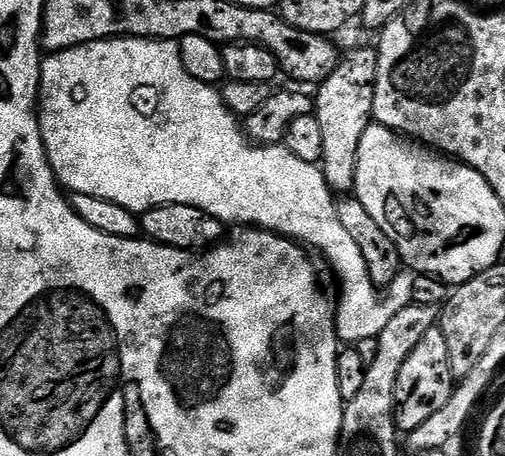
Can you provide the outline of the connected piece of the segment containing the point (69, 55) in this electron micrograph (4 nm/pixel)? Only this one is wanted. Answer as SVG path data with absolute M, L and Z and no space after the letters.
M121 37L118 39L103 39L97 43L84 43L81 47L71 47L68 51L57 51L49 54L40 64L40 93L38 96L38 118L40 120L40 132L44 148L48 154L48 160L56 174L56 181L61 188L78 194L88 194L90 197L105 199L114 205L124 206L125 209L135 213L143 213L155 207L166 205L190 205L202 209L205 215L213 215L225 225L231 223L244 223L245 228L259 229L261 231L275 231L286 239L291 239L313 252L321 251L326 262L332 266L334 274L340 278L340 303L335 304L336 312L336 337L341 344L355 345L367 339L376 339L386 329L386 325L401 310L412 304L414 297L414 281L416 275L411 270L402 269L396 275L395 281L388 284L382 293L381 288L370 281L370 273L366 265L366 257L362 257L362 249L358 249L358 241L350 237L350 232L336 212L337 200L334 192L324 179L323 170L315 163L301 161L290 153L290 149L283 145L261 147L251 142L244 133L241 120L230 113L230 109L222 101L219 90L211 83L194 81L190 73L186 73L186 65L182 65L179 42L171 39L130 39Z

